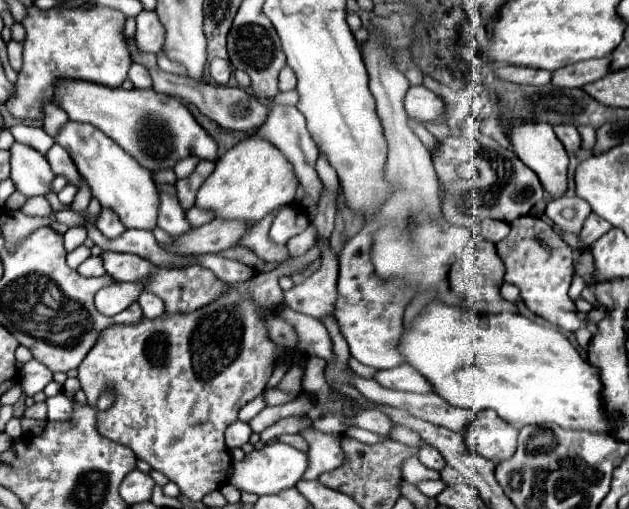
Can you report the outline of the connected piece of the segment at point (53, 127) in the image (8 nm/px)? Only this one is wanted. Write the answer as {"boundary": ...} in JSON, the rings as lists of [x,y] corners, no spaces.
{"boundary":[[[45,106],[47,108],[47,116],[45,116],[45,124],[43,124],[43,130],[49,134],[49,136],[57,136],[59,134],[59,130],[69,122],[67,120],[67,114],[61,110],[61,108],[57,108],[57,106]]]}

